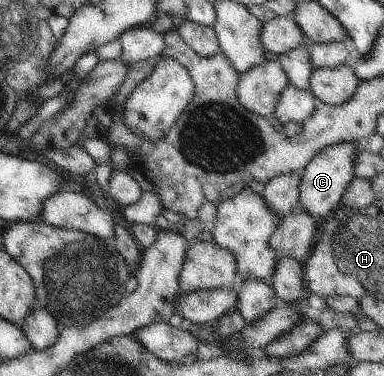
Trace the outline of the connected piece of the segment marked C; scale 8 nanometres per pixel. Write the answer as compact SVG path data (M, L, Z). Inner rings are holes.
M363 141L336 143L319 151L301 172L298 209L305 210L313 219L328 219L341 206L343 194L356 177L354 171L360 147L365 147Z

